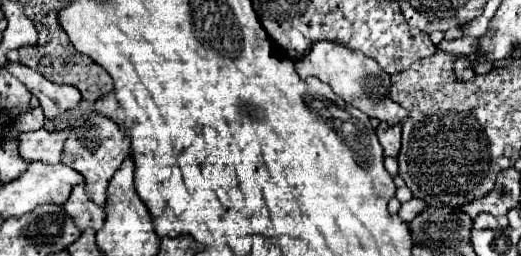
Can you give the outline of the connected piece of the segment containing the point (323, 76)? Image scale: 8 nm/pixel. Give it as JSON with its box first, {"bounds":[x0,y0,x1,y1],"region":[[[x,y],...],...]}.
{"bounds":[296,42,408,126],"region":[[[318,42],[318,44],[312,44],[310,52],[296,62],[296,70],[302,80],[318,78],[326,82],[338,96],[342,96],[352,106],[360,108],[370,118],[378,118],[382,122],[388,122],[390,126],[396,126],[408,116],[406,108],[390,100],[390,76],[374,60],[370,60],[368,56],[362,56],[360,52],[350,52],[340,44]]]}

